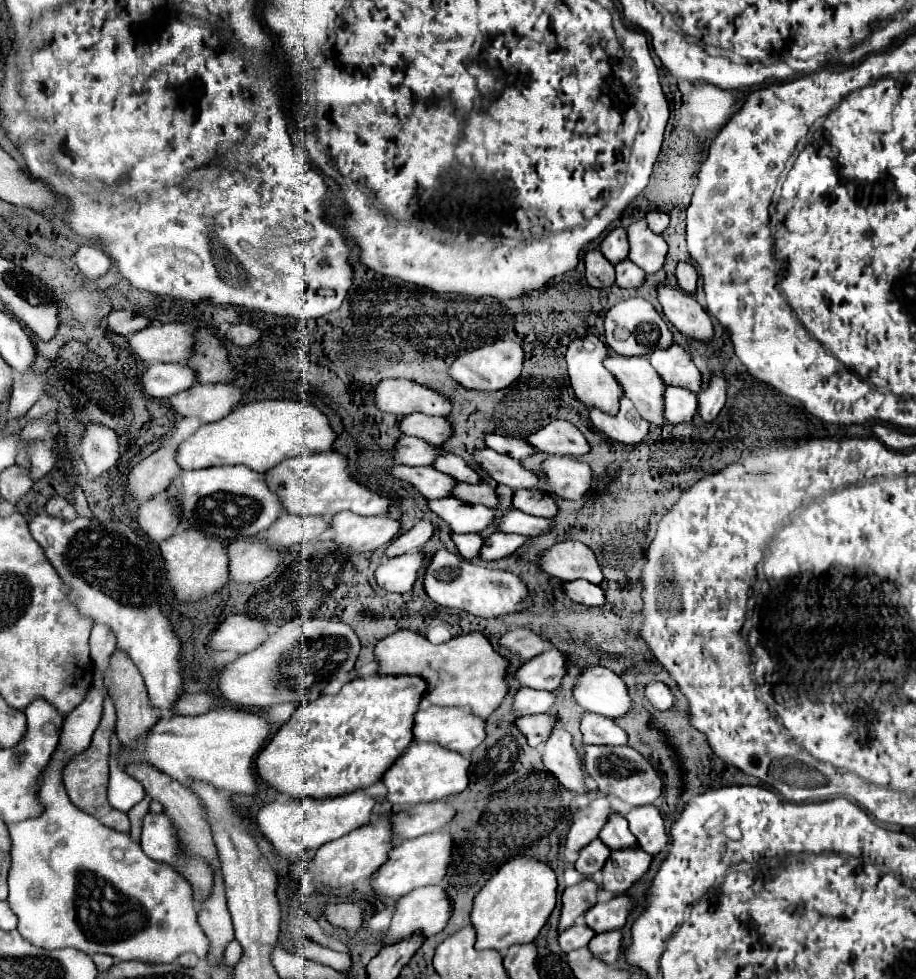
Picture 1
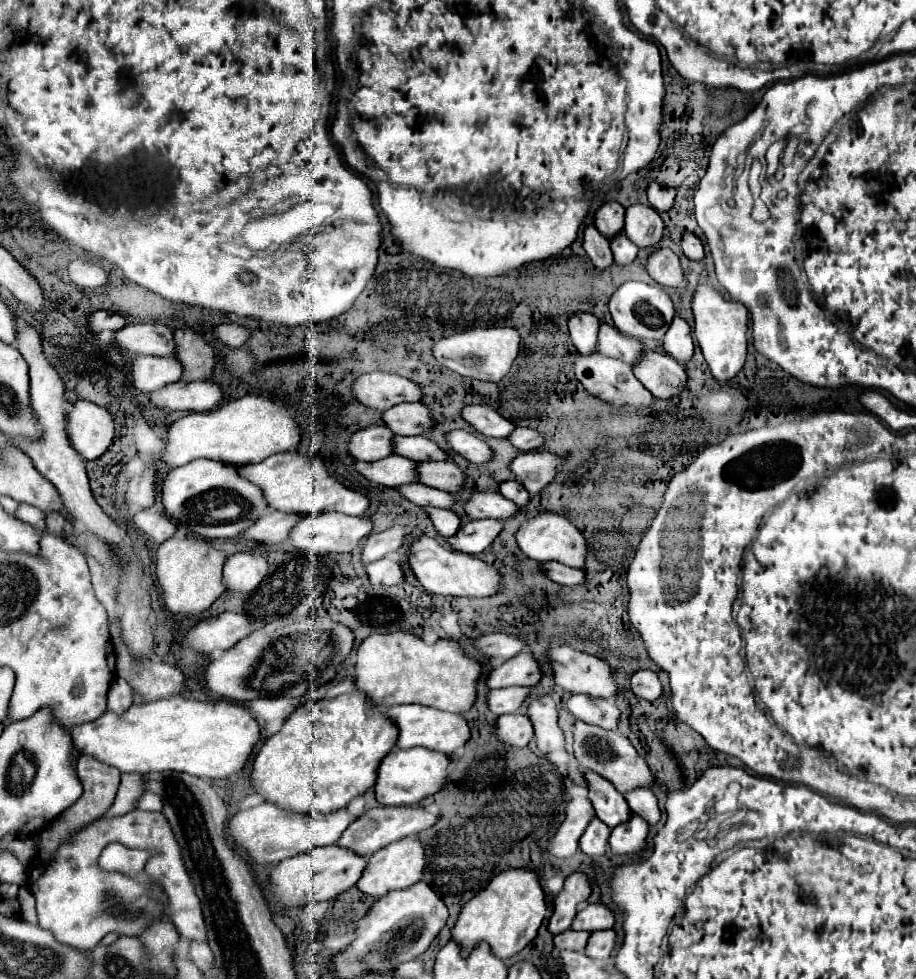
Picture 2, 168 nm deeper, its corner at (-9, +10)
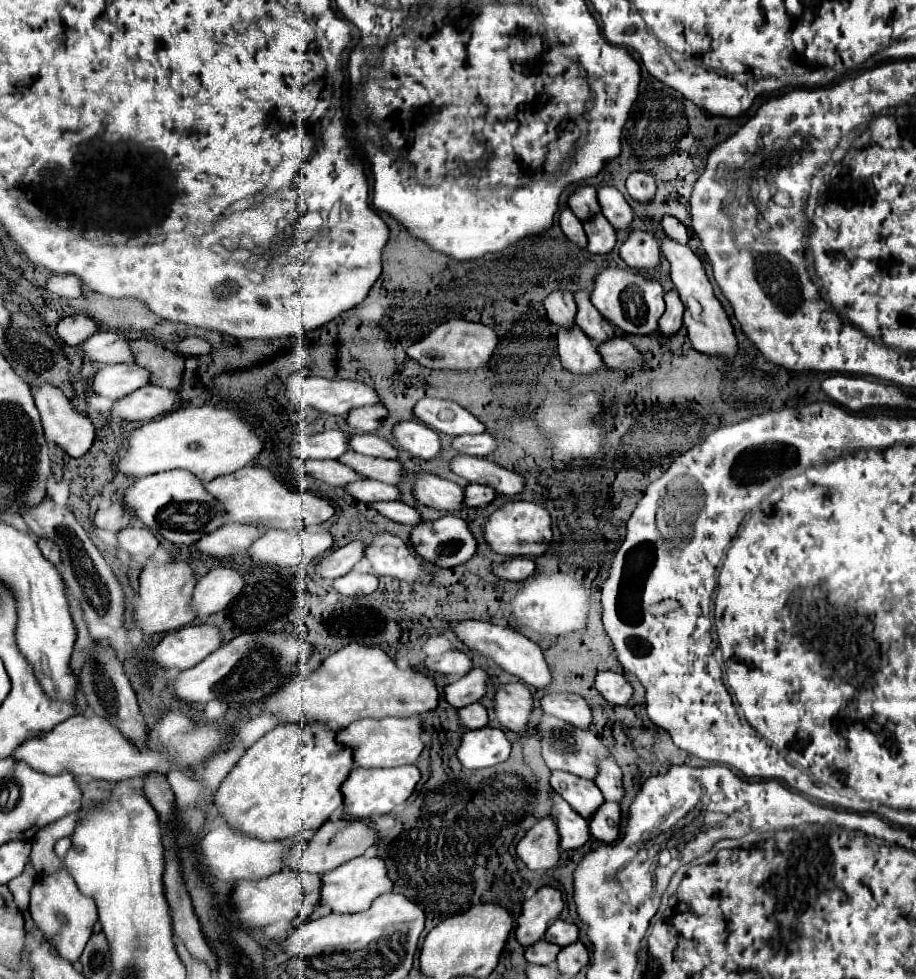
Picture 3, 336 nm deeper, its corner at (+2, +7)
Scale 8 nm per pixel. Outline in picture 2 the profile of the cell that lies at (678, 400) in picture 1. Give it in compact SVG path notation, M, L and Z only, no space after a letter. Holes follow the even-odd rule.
M652 350L644 352L640 362L634 366L634 374L642 382L642 386L650 390L658 400L680 398L688 382L688 372L682 364L670 360L670 356L666 354Z

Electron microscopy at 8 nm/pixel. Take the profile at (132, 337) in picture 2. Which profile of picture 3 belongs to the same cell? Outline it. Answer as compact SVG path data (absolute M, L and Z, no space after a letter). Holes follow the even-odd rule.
M95 333L85 343L81 343L81 351L91 361L111 365L111 363L131 363L133 355L127 345L129 341L117 333Z

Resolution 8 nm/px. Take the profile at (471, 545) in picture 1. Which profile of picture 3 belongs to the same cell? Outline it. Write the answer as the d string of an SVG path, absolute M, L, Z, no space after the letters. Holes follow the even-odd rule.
M383 501L383 503L367 503L367 505L371 509L375 509L379 515L383 515L383 517L395 521L395 523L417 525L417 523L423 521L413 507L409 507L409 505L401 503L401 501Z

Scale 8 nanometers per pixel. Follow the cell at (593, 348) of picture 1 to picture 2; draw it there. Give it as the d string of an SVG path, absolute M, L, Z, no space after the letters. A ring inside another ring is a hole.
M578 314L578 316L570 318L570 322L568 322L570 338L580 354L590 356L590 352L596 352L600 324L602 322L592 314Z

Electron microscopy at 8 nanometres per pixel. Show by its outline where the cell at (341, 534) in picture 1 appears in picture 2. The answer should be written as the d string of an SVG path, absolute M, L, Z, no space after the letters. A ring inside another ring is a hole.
M322 512L322 514L312 514L304 516L296 528L288 536L288 544L295 552L314 552L314 556L322 558L335 552L335 554L351 553L358 548L362 538L368 538L374 530L374 522L370 520L368 514L364 516L346 516L342 512Z

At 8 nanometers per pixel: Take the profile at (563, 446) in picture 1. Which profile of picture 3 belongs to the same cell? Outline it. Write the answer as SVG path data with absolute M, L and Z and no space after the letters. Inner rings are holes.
M479 433L479 435L459 435L451 441L451 447L457 453L463 455L473 455L473 457L485 457L495 449L495 439L489 433Z

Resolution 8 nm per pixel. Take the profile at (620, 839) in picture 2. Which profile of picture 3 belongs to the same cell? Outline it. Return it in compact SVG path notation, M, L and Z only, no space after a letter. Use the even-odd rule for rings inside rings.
M605 801L591 815L589 833L601 843L613 843L619 837L619 805Z

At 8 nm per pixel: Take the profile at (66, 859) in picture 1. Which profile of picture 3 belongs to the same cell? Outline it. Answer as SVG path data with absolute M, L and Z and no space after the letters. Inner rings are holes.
M59 869L53 875L39 877L37 883L31 889L31 905L29 913L35 919L37 927L45 933L47 939L53 939L55 947L59 949L59 955L67 961L79 961L79 955L85 949L85 943L89 941L93 933L93 925L97 921L97 907L91 897L85 897L73 877L67 873L67 869Z

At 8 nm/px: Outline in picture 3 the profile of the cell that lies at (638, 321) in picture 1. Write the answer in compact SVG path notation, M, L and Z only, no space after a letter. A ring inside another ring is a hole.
M605 267L597 273L593 281L591 303L595 309L615 327L635 333L635 335L649 335L657 329L657 321L665 311L663 301L663 287L659 281L645 277L639 271L631 271L629 267Z

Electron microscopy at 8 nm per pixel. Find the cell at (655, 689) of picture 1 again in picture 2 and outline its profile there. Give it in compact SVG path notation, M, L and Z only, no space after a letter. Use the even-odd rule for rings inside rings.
M638 670L632 676L632 692L644 700L656 700L662 696L662 682L654 670Z

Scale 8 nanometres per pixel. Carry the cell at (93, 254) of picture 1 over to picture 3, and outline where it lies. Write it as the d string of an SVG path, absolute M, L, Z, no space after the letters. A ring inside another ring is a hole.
M53 275L47 279L47 291L59 297L81 297L81 281L73 275Z

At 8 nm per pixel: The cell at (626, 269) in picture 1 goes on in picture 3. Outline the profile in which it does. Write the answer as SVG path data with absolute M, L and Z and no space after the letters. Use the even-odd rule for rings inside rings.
M593 215L585 225L585 235L587 235L587 249L591 253L609 253L615 247L615 229L603 215Z

